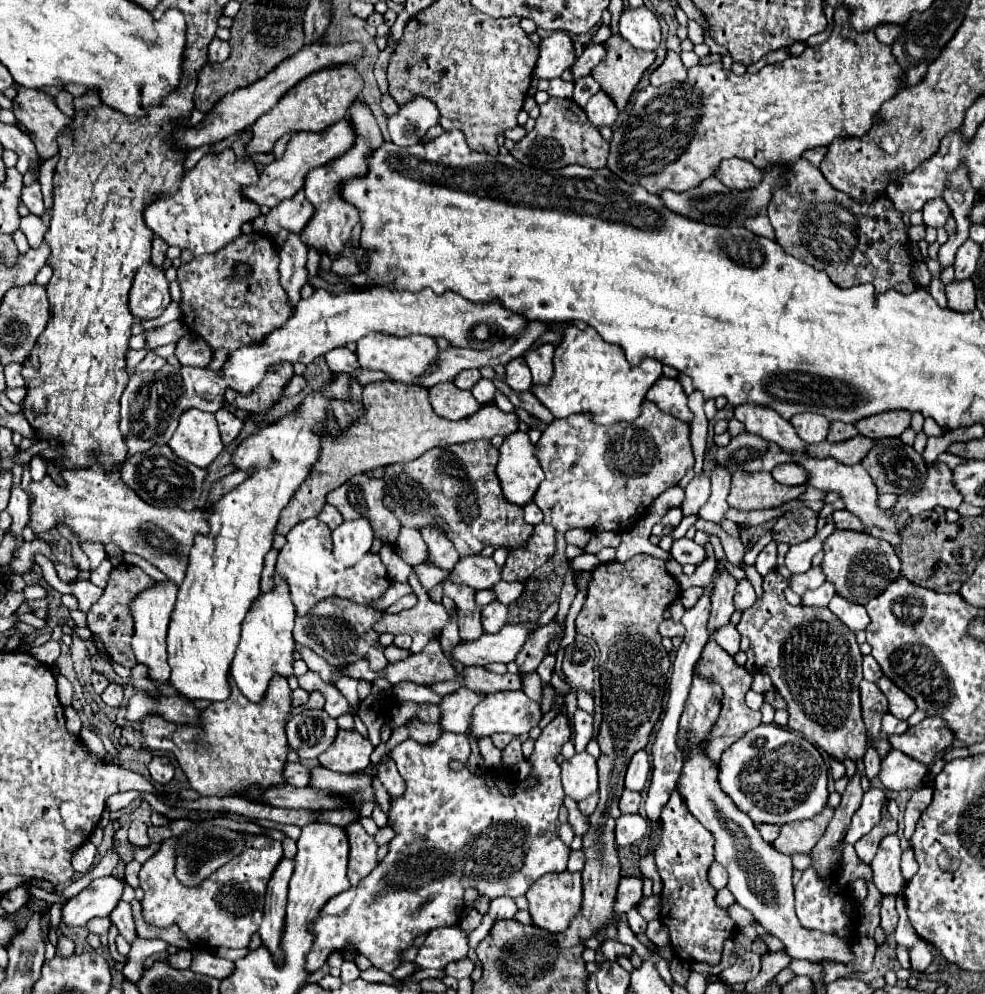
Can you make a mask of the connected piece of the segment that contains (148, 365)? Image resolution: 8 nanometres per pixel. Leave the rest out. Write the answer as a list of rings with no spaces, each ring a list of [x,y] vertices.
[[[153,350],[147,352],[147,356],[143,358],[143,362],[135,368],[135,370],[159,370],[161,366],[165,366],[165,358],[157,356]]]

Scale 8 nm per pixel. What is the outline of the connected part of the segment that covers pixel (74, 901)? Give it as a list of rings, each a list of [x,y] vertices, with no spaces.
[[[115,876],[95,878],[83,892],[71,898],[63,908],[67,926],[85,926],[95,916],[109,916],[121,900],[125,882]]]

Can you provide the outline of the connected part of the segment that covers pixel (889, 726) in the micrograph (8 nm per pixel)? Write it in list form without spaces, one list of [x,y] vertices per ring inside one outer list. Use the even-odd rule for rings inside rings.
[[[885,714],[883,722],[881,722],[881,730],[885,734],[903,734],[907,730],[907,720],[899,720],[893,714]]]

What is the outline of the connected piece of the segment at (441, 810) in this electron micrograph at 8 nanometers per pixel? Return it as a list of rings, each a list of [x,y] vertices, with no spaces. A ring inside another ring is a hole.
[[[555,716],[543,728],[529,758],[529,762],[533,764],[533,776],[539,776],[539,784],[531,790],[521,790],[519,782],[511,782],[515,798],[503,796],[497,790],[495,770],[489,770],[485,776],[477,778],[467,768],[449,768],[451,760],[467,762],[467,734],[443,732],[441,738],[433,744],[419,744],[411,738],[397,744],[389,756],[397,764],[397,770],[407,784],[407,790],[403,798],[391,800],[389,824],[395,830],[395,838],[389,842],[389,854],[355,888],[349,888],[343,894],[331,898],[323,906],[319,918],[307,926],[307,930],[315,936],[315,942],[305,960],[307,972],[317,972],[333,950],[341,952],[347,946],[353,946],[359,954],[369,958],[375,968],[391,974],[401,964],[399,952],[409,948],[419,934],[425,934],[433,928],[459,924],[459,918],[463,914],[463,892],[467,888],[477,888],[479,894],[485,894],[489,898],[517,898],[523,896],[529,886],[543,874],[567,870],[571,848],[565,846],[559,838],[557,812],[563,806],[565,792],[561,788],[559,764],[555,762],[555,756],[561,752],[563,742],[567,742],[569,738],[571,732],[567,726],[567,718]]]

